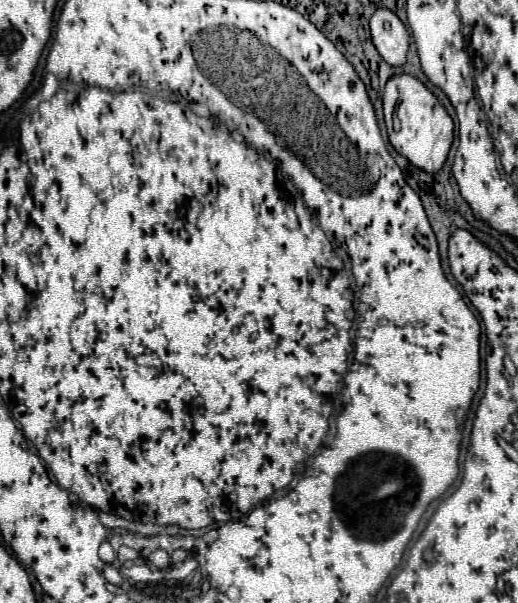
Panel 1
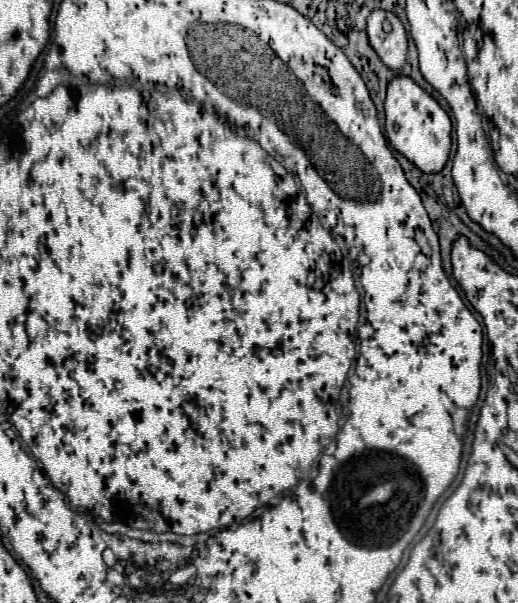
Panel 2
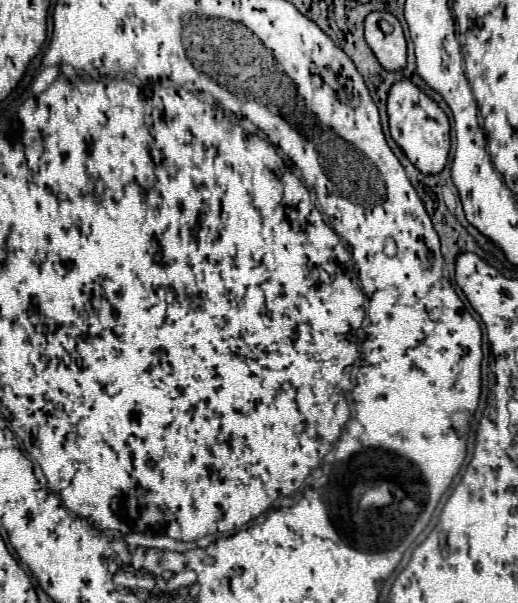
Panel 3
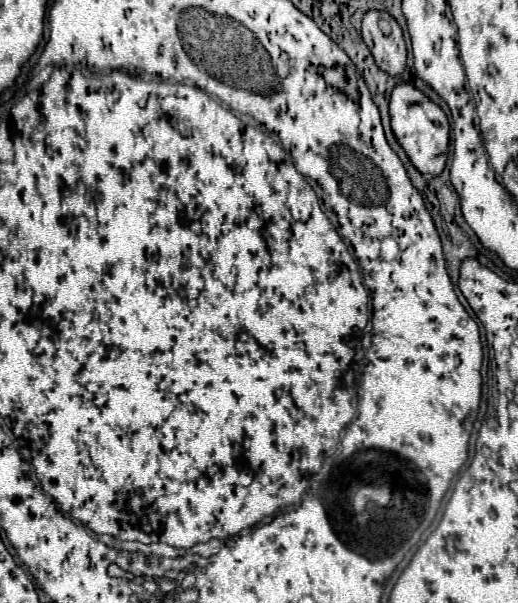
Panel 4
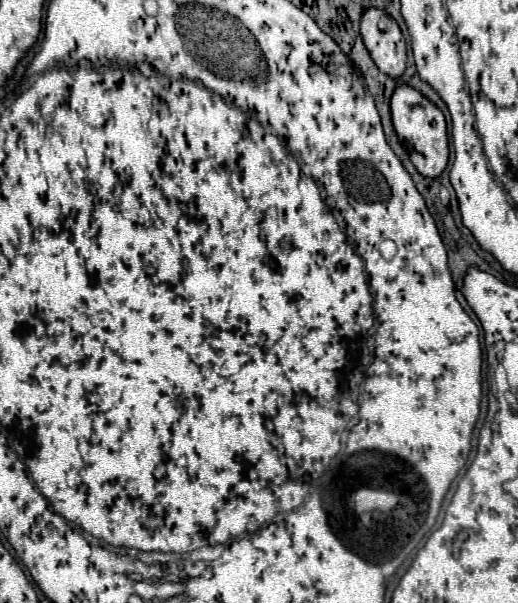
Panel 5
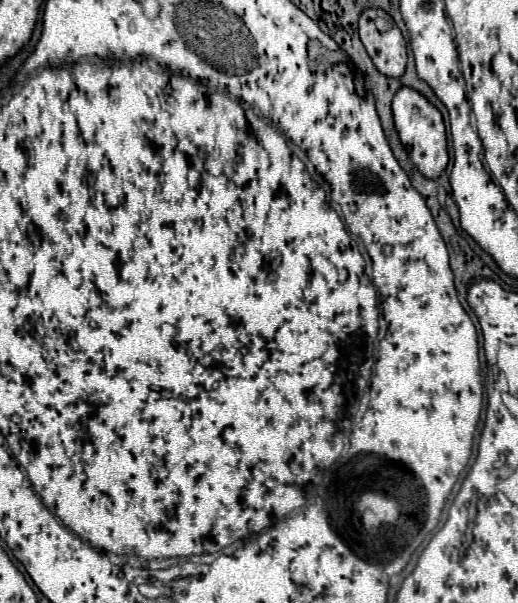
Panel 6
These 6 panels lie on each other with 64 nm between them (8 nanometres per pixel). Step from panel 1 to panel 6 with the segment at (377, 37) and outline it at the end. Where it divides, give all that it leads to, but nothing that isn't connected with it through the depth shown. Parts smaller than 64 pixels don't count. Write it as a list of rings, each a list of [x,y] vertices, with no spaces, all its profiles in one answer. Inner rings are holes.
[[[368,8],[360,16],[360,40],[378,72],[400,78],[406,70],[406,42],[384,10]]]

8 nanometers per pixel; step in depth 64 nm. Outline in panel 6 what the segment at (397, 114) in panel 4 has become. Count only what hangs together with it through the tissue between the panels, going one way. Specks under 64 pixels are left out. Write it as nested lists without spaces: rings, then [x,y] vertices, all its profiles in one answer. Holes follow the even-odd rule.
[[[408,86],[396,92],[392,102],[392,112],[394,112],[394,122],[396,122],[400,142],[408,150],[414,166],[426,178],[438,178],[448,164],[448,144],[446,144],[446,128],[444,128],[442,114],[420,92]]]

